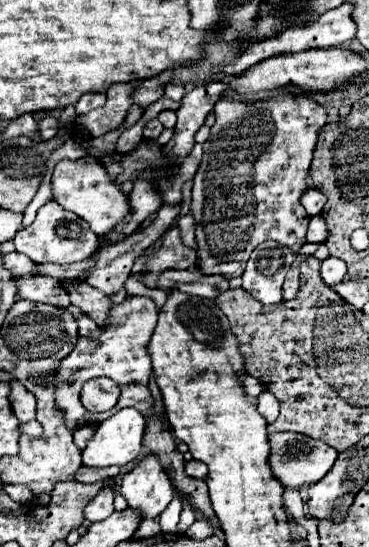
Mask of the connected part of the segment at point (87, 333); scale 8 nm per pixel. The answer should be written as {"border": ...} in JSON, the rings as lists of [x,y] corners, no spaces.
{"border":[[[85,314],[79,316],[79,318],[77,318],[77,324],[79,324],[79,334],[81,334],[81,336],[91,338],[91,340],[95,340],[95,338],[101,336],[99,326],[93,324],[93,320],[89,320],[89,316],[85,316]]]}

